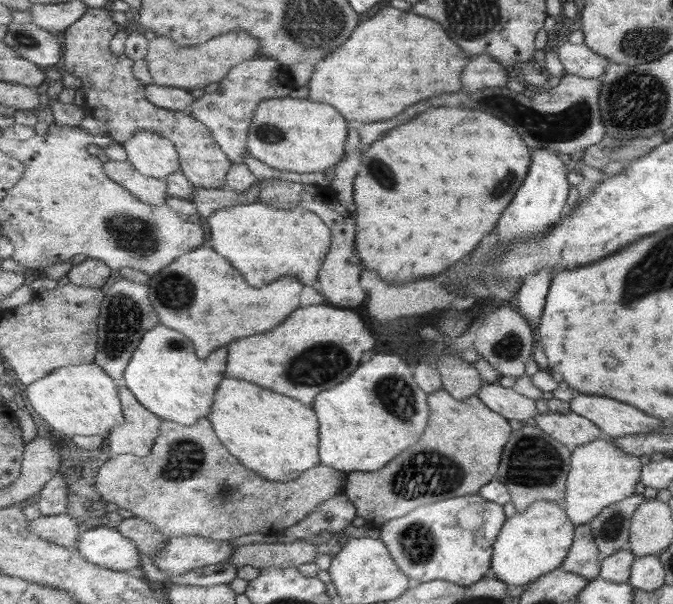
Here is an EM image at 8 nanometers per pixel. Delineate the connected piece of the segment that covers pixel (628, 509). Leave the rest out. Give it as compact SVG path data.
M632 493L627 499L605 507L588 523L599 558L604 559L628 542L629 518L643 501L643 495Z

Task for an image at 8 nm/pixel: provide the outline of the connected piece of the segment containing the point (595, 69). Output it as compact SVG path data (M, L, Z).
M568 40L563 43L558 56L567 74L576 74L581 78L601 78L608 60L595 54L584 44L571 44Z

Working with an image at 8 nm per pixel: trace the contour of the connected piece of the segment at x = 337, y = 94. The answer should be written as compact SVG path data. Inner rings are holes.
M389 5L369 17L369 20L361 22L347 44L337 48L337 52L316 66L308 86L309 96L313 101L332 104L349 122L387 122L403 114L413 104L443 92L461 91L461 75L469 61L468 54L453 42L442 24L413 11Z

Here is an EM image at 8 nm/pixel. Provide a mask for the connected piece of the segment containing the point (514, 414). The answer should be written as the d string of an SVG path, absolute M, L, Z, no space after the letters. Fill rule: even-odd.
M499 383L484 384L476 395L478 398L484 401L484 404L489 408L492 408L494 412L500 413L505 419L517 420L524 422L528 418L534 419L537 417L538 412L536 402L531 398L523 396L519 392L512 388L503 388Z

